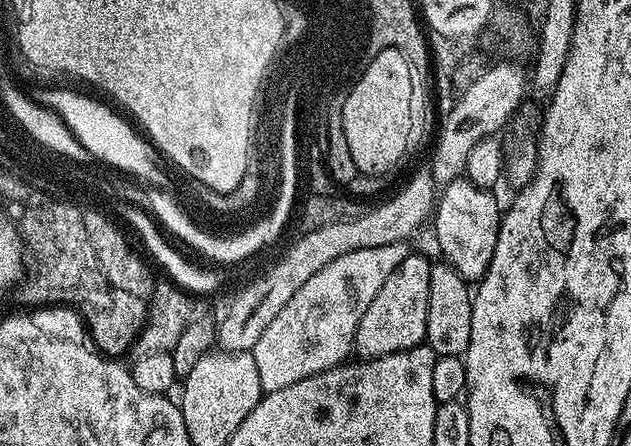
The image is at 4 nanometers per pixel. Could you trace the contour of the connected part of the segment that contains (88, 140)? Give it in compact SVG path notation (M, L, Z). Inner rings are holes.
M45 88L36 94L35 100L63 120L73 132L78 145L90 152L90 157L108 164L110 169L122 168L130 177L137 172L141 172L141 176L155 176L153 163L149 161L149 148L145 148L145 144L141 144L141 140L137 140L137 136L133 136L133 132L129 132L129 128L125 128L117 116L109 116L109 112L105 112L105 102L93 102L91 97L72 92L69 88Z

